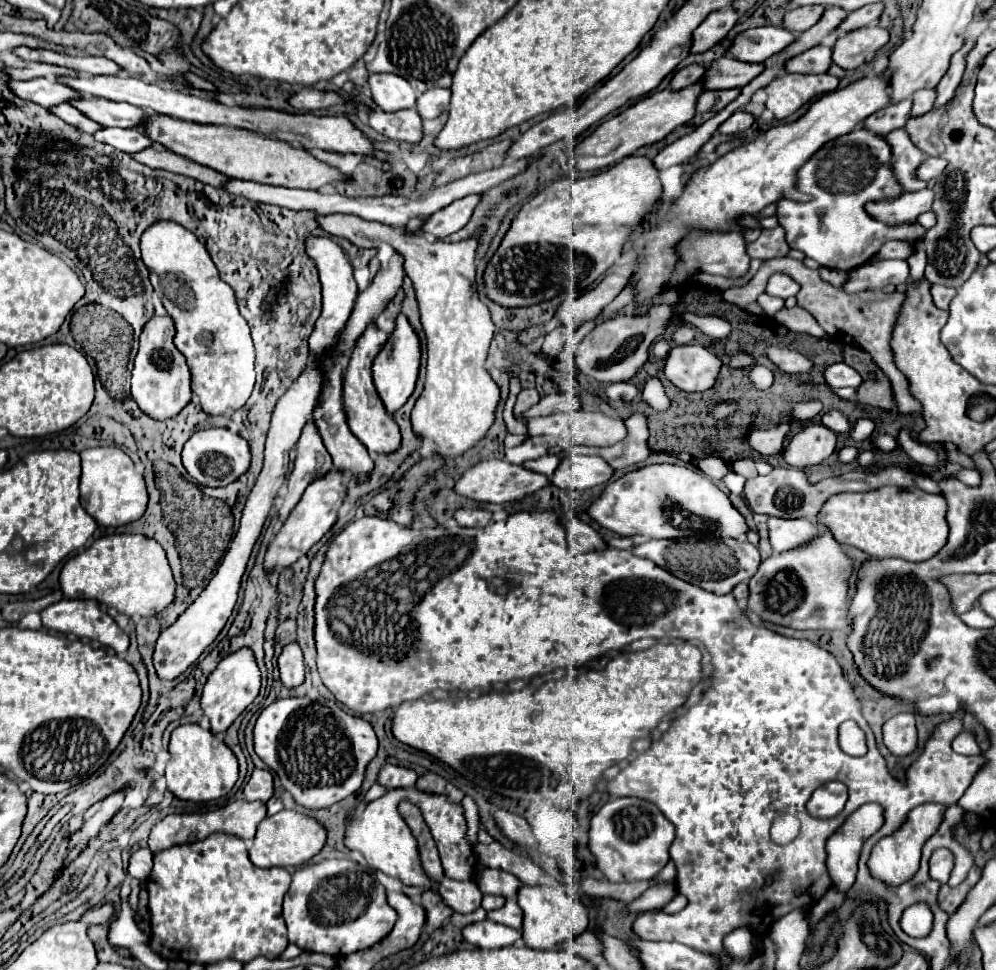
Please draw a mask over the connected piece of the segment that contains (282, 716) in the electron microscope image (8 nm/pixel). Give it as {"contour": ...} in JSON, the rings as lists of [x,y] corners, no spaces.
{"contour":[[[286,697],[274,701],[260,713],[254,727],[254,751],[272,771],[278,773],[284,789],[292,793],[298,805],[306,809],[324,809],[354,795],[362,787],[366,767],[376,757],[378,739],[366,719],[346,713],[332,701],[316,699],[310,703],[308,697]]]}

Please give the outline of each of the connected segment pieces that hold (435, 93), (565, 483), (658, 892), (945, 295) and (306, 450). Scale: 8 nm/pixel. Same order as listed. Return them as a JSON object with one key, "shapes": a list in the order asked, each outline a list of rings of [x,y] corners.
{"shapes":[[[[430,89],[418,97],[418,113],[422,119],[434,119],[450,105],[450,89]]],[[[570,453],[570,455],[562,457],[558,469],[554,471],[552,483],[556,487],[584,491],[584,489],[592,489],[596,485],[610,481],[612,475],[614,475],[614,469],[608,467],[608,463],[604,463],[604,459]]],[[[654,883],[650,887],[650,891],[644,891],[632,905],[628,905],[628,909],[630,909],[632,915],[638,915],[638,913],[648,911],[648,909],[662,909],[676,895],[678,895],[678,891],[676,891],[674,885],[670,885],[670,883],[668,885],[666,883]]],[[[932,285],[932,299],[934,299],[934,305],[940,307],[940,309],[948,309],[950,301],[954,299],[956,295],[956,289],[952,287],[942,287],[942,285]]],[[[308,421],[300,435],[300,441],[298,441],[298,457],[294,461],[294,471],[288,479],[288,493],[284,497],[282,507],[276,513],[282,523],[290,515],[290,511],[296,507],[296,503],[300,501],[300,495],[304,493],[304,489],[318,475],[324,475],[328,469],[332,469],[332,457],[328,455],[326,447],[322,445],[316,425],[312,421]]]]}

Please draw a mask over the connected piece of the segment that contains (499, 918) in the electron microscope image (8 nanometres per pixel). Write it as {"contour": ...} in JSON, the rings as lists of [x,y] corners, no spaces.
{"contour":[[[508,899],[502,909],[490,911],[488,919],[502,923],[502,925],[508,925],[508,927],[514,927],[518,931],[522,929],[522,911],[520,911],[520,905],[516,903],[516,899]]]}

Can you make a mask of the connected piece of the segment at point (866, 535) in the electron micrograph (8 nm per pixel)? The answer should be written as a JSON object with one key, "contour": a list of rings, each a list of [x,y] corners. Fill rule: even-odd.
{"contour":[[[878,487],[864,493],[832,495],[818,513],[818,525],[828,527],[834,539],[854,545],[872,557],[898,557],[906,561],[926,561],[946,543],[946,501],[940,495],[926,493],[918,487]]]}

